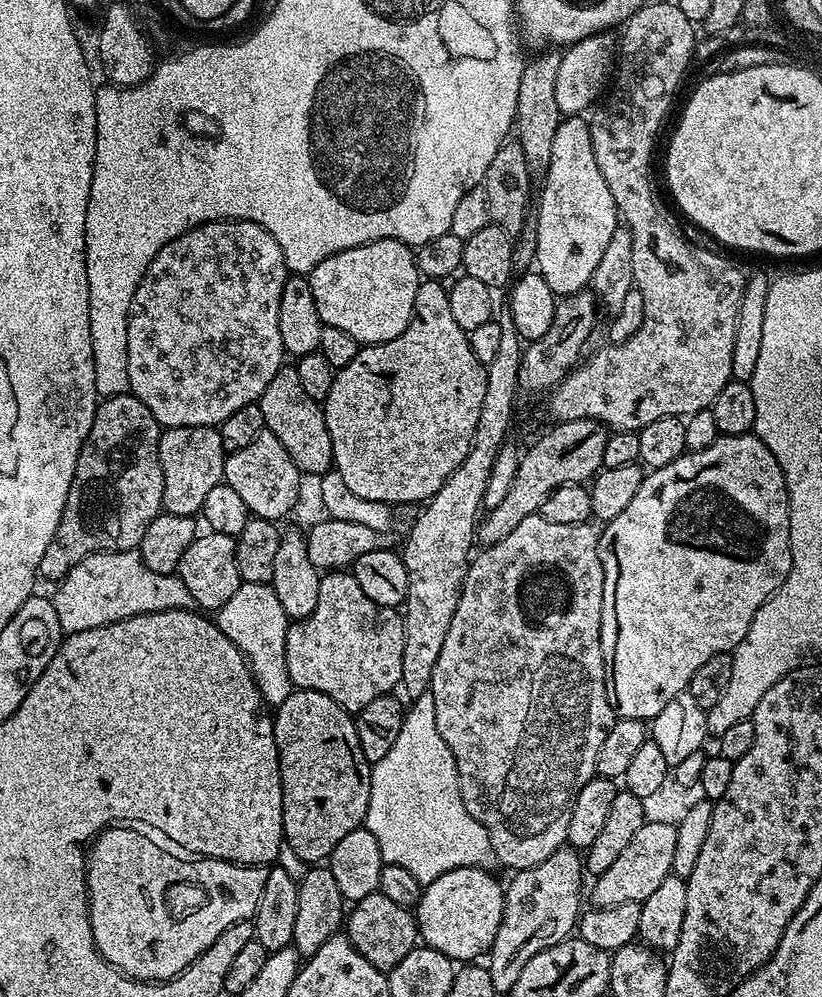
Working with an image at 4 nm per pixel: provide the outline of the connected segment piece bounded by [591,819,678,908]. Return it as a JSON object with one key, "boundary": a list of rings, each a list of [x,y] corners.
{"boundary":[[[649,819],[634,834],[630,846],[622,850],[618,857],[618,862],[610,865],[610,870],[606,870],[601,876],[595,877],[596,885],[592,888],[591,903],[598,908],[606,906],[622,906],[622,902],[634,902],[639,904],[641,900],[650,898],[657,886],[664,881],[667,876],[672,875],[672,863],[674,862],[674,846],[678,843],[675,823],[667,824],[664,820]]]}

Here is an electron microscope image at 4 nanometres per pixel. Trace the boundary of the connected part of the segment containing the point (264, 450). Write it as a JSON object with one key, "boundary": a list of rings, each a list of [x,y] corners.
{"boundary":[[[263,430],[242,450],[227,453],[223,483],[234,486],[253,517],[280,522],[283,516],[293,515],[300,475],[300,468],[294,466],[290,454],[286,454],[286,446],[282,446],[272,432]]]}

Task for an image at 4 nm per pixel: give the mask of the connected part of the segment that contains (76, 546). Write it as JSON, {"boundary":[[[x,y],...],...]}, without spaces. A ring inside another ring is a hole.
{"boundary":[[[109,396],[97,403],[94,422],[80,451],[58,530],[54,530],[54,538],[50,538],[46,554],[42,554],[39,575],[43,579],[45,576],[53,582],[63,580],[67,572],[82,562],[82,558],[95,552],[131,552],[139,549],[142,534],[146,534],[146,526],[150,526],[150,522],[160,515],[164,507],[164,479],[158,454],[161,431],[162,425],[156,421],[154,414],[150,414],[150,410],[146,410],[137,396]]]}

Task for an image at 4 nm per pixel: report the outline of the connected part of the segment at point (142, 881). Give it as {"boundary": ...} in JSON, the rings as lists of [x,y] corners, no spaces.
{"boundary":[[[109,826],[91,841],[86,852],[88,917],[96,948],[107,964],[134,980],[171,980],[189,968],[230,926],[255,917],[267,873],[264,866],[211,858],[204,864],[180,864],[180,860],[164,856],[149,840],[136,836],[136,832],[120,832]]]}

